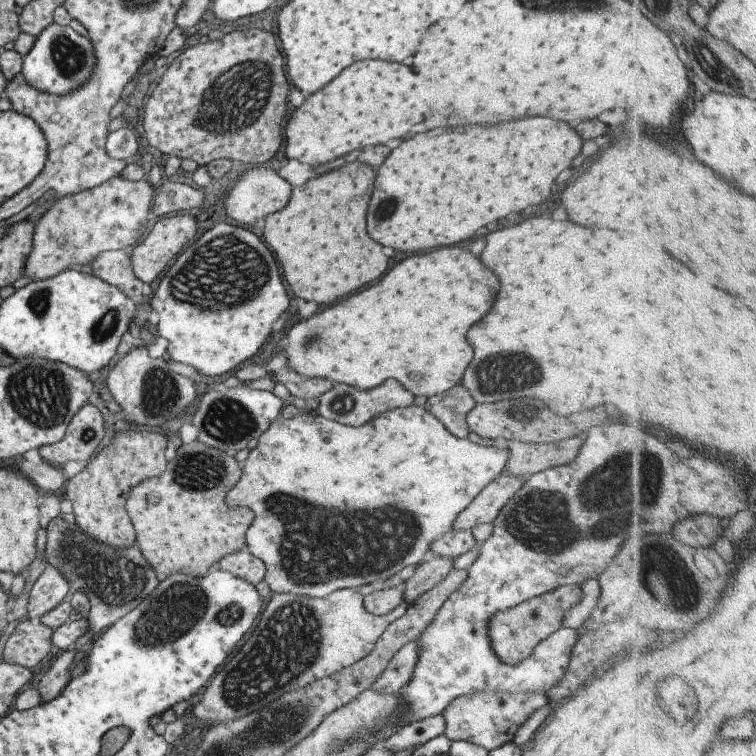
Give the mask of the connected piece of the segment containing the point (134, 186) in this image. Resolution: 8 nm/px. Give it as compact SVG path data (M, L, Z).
M117 175L93 188L81 190L77 194L67 194L67 198L53 200L53 204L41 214L39 220L34 224L31 252L25 260L23 276L29 276L32 281L52 278L63 270L91 263L103 251L128 251L137 244L137 240L145 232L146 222L151 217L150 208L153 195L154 188L146 177L138 181L131 181Z

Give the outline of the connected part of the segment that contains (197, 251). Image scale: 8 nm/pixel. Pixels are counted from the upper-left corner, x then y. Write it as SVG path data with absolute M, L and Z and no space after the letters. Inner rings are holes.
M215 224L175 258L149 304L157 312L157 322L151 322L151 328L155 335L167 340L168 358L191 366L199 375L215 376L233 370L259 350L270 336L267 332L275 318L289 306L289 298L281 284L275 260L265 244L245 228ZM219 270L223 270L223 280L217 280Z

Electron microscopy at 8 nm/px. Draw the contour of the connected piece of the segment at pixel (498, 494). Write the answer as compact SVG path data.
M503 474L494 478L454 518L450 526L451 530L447 530L447 532L470 531L479 524L491 524L499 510L503 508L510 496L513 496L522 482L522 478Z

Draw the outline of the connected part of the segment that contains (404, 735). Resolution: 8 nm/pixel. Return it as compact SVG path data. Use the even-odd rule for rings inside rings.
M439 712L403 725L397 729L397 732L392 732L391 736L380 742L379 747L389 752L403 752L408 747L422 746L431 738L443 735L443 730L445 730L445 721L442 712Z

